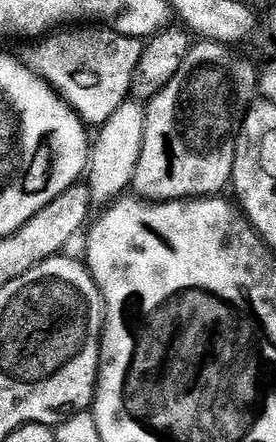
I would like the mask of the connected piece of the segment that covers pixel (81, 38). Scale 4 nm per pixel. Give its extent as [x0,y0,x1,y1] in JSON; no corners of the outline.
[24,24,144,128]

